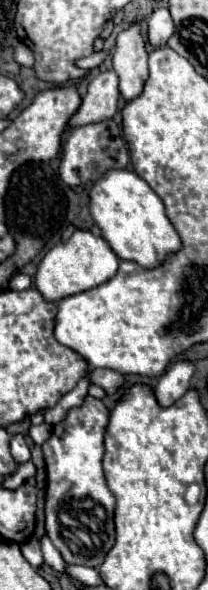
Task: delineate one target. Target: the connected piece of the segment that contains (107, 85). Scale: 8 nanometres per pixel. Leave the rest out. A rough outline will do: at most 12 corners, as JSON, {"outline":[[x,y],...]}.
{"outline":[[98,73],[70,127],[112,119],[118,75]]}

